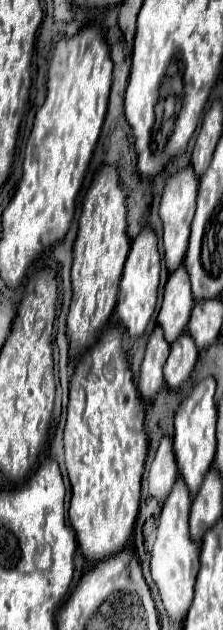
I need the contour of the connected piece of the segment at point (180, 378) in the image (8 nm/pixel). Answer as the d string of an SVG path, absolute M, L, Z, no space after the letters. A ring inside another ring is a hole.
M185 332L171 344L171 354L163 368L167 386L177 390L189 378L195 366L195 360L197 360L197 346L191 340L191 336Z

